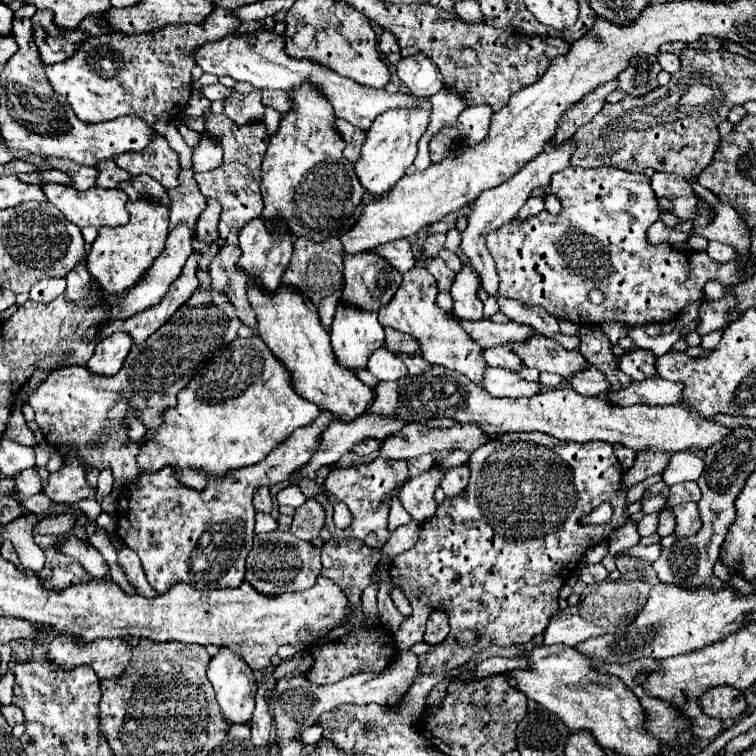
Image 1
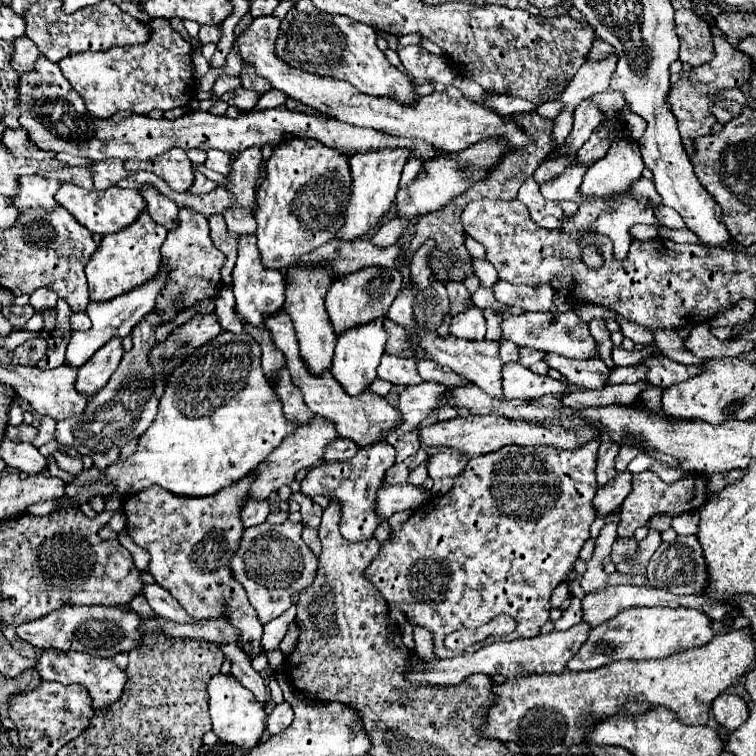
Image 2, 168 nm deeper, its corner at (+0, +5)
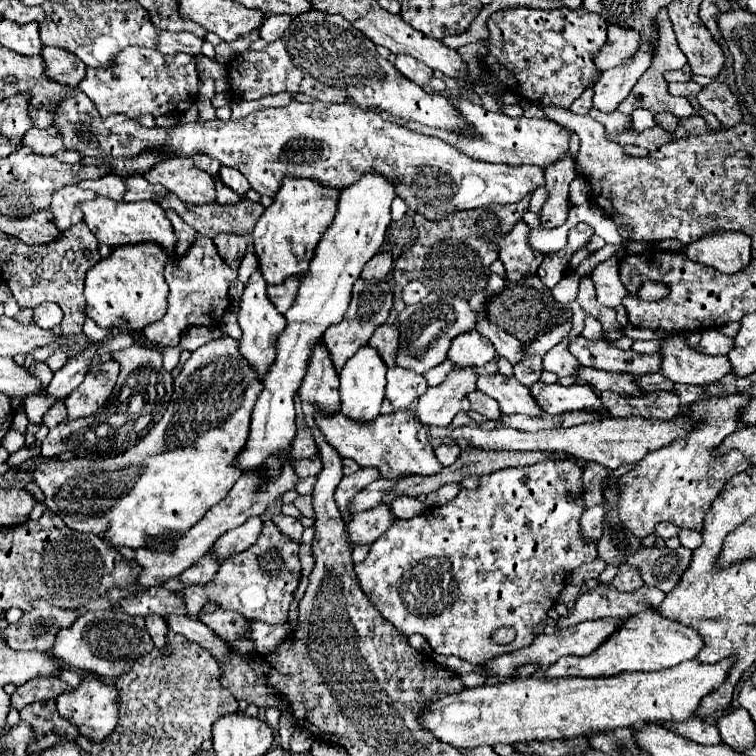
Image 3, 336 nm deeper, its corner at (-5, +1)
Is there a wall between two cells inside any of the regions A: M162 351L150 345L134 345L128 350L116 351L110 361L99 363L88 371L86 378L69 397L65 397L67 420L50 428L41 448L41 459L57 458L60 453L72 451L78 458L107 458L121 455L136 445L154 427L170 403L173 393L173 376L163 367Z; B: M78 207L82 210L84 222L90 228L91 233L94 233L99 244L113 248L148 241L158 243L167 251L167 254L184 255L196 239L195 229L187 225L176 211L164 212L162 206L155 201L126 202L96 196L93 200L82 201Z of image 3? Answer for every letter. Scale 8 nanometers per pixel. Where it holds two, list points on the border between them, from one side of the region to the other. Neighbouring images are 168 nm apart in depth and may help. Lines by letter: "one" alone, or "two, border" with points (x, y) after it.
A: two, border (112, 358), (119, 365), (119, 373), (109, 396), (95, 412), (88, 416), (67, 420)
B: two, border (165, 212), (164, 214), (176, 238), (174, 245), (175, 253)

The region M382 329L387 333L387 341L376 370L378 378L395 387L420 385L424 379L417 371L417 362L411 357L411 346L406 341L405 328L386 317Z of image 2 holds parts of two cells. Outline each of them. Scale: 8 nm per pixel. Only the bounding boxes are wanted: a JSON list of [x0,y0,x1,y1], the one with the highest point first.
[[382,317,411,358],[376,353,424,387]]

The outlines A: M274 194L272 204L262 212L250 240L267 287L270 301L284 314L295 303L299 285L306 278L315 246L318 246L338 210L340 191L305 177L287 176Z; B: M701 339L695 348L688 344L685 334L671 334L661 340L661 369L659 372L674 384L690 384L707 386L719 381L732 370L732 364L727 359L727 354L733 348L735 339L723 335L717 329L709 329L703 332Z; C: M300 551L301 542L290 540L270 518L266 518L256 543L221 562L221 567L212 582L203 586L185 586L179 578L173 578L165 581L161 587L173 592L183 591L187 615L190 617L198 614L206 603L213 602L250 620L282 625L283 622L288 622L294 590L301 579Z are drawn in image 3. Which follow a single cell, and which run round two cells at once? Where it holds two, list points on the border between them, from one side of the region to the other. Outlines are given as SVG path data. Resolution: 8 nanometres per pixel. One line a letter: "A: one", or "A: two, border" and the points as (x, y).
A: two, border (306, 272), (290, 274), (276, 283), (268, 284)
B: two, border (695, 347), (698, 351), (704, 353), (726, 356)
C: one

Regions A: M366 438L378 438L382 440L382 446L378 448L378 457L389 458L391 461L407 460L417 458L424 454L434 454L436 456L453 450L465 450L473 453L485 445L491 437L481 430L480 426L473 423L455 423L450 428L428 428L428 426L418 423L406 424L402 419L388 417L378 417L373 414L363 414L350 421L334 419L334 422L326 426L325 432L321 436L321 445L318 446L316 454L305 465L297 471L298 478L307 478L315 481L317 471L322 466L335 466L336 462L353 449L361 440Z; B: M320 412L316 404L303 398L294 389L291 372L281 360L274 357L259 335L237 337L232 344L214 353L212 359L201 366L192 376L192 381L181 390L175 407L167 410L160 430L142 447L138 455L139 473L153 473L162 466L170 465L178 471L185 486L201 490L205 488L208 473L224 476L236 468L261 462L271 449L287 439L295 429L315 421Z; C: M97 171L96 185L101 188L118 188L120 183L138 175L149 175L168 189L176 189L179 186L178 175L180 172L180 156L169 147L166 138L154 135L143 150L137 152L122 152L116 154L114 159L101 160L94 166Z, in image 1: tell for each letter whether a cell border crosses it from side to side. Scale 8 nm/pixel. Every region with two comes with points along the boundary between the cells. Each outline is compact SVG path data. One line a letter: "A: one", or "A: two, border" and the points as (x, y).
A: two, border (406, 424), (394, 433), (382, 441)
B: one
C: two, border (114, 159), (118, 165), (132, 176)

